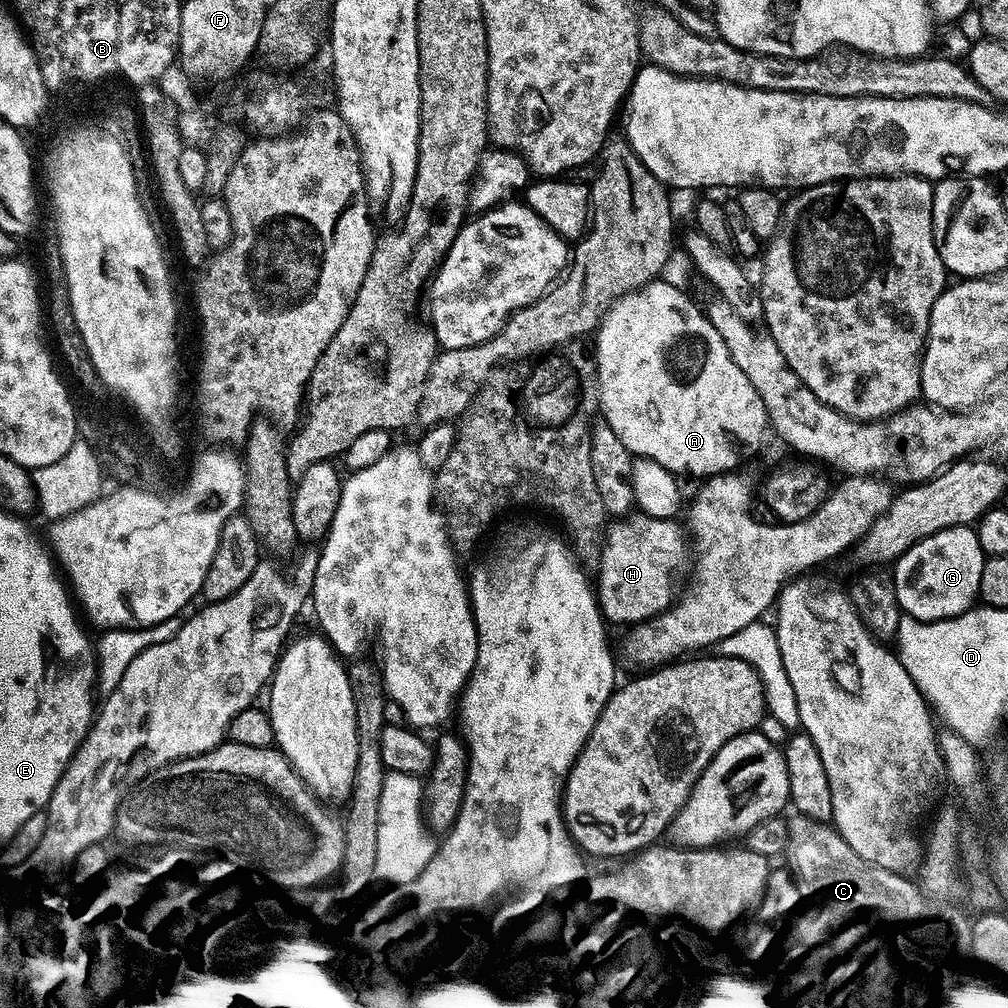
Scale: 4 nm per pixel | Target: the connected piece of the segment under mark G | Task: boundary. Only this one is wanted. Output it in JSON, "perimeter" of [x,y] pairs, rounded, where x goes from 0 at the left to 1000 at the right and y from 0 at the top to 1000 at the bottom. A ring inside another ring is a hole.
{"perimeter":[[[962,522],[946,523],[909,539],[887,561],[894,606],[902,614],[915,616],[916,619],[956,611],[971,594],[978,556],[968,527]]]}

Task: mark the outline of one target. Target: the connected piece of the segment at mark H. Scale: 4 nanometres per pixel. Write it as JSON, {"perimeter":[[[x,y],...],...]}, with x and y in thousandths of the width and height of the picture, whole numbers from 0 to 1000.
{"perimeter":[[[628,510],[612,515],[602,525],[593,564],[593,594],[604,620],[634,621],[667,602],[673,591],[671,574],[685,560],[685,536],[680,525],[673,521],[671,516]]]}

